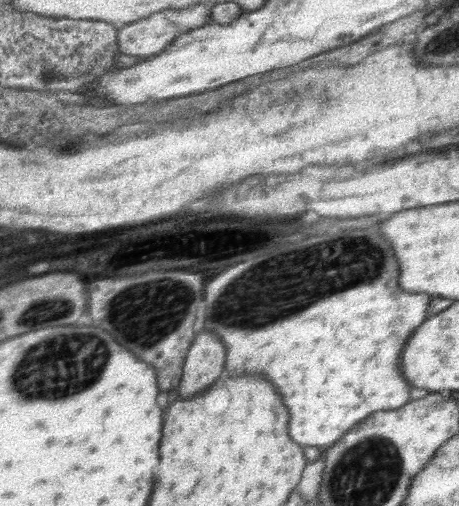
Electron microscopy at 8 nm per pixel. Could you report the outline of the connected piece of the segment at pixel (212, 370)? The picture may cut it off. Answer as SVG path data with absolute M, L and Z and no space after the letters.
M202 329L185 363L184 377L179 386L179 397L191 399L217 381L223 371L226 344L219 335Z

